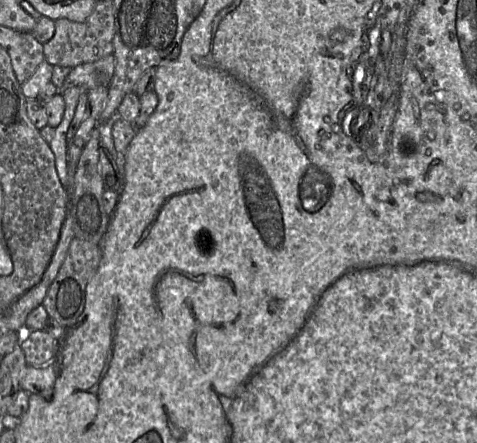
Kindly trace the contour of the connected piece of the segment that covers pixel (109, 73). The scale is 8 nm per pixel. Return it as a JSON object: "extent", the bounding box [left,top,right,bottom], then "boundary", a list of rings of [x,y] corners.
{"extent":[58,54,115,94],"boundary":[[[112,54],[97,61],[80,64],[71,69],[58,93],[64,94],[71,87],[79,86],[88,91],[97,87],[109,87],[115,71],[115,56]]]}

